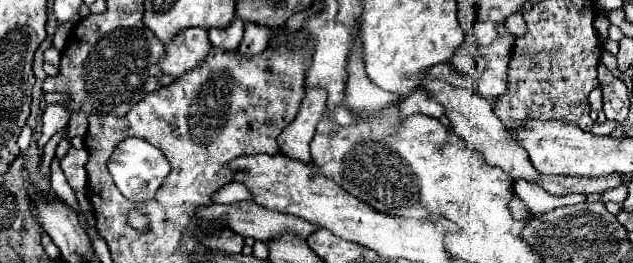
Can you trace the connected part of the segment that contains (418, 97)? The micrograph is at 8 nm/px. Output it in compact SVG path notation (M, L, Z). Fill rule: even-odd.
M417 90L413 92L409 98L405 98L401 102L401 116L409 116L409 114L425 114L425 116L433 116L433 118L441 118L445 110L433 110L433 100L423 92Z

